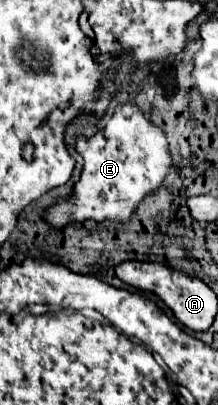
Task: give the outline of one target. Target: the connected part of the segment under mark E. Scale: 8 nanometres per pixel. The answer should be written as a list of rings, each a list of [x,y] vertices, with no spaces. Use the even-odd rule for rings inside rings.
[[[134,104],[118,106],[106,128],[90,140],[80,138],[76,150],[84,158],[84,170],[68,200],[58,200],[48,210],[48,222],[60,230],[68,222],[116,220],[126,222],[146,194],[156,190],[172,168],[166,134],[156,128]]]

